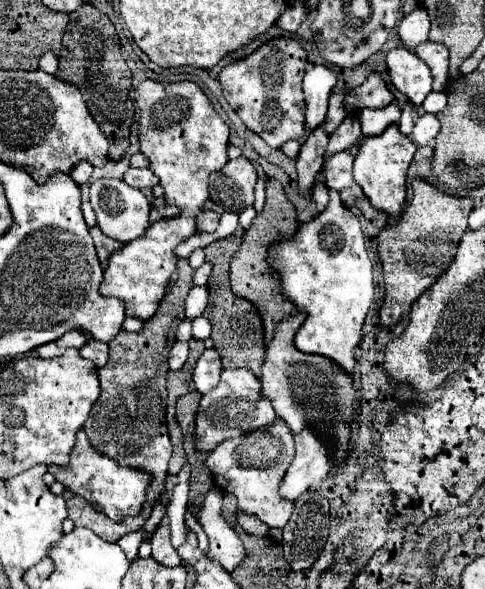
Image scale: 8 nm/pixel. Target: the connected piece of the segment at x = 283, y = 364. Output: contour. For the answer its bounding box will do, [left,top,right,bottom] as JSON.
[261,312,357,472]

